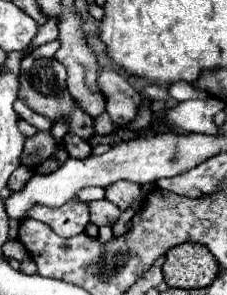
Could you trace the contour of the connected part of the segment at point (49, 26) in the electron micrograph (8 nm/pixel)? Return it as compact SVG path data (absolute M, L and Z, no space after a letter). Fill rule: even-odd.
M52 18L46 24L39 26L36 36L27 48L34 50L47 42L55 40L58 37L58 22L60 22L58 18Z

